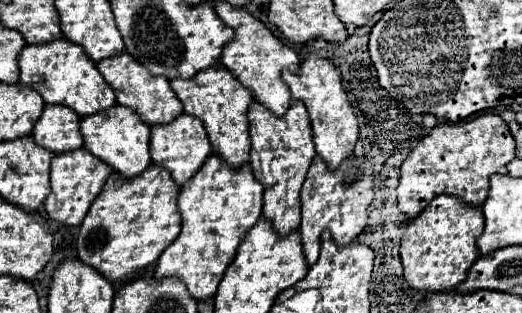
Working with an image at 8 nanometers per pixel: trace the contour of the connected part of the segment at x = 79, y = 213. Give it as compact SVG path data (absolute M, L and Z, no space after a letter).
M85 147L71 151L71 153L55 155L53 163L51 163L51 193L47 195L47 199L43 203L45 213L57 223L71 225L71 227L81 225L91 203L101 193L109 175L111 175L111 167L107 163L103 163L101 159L93 157Z

